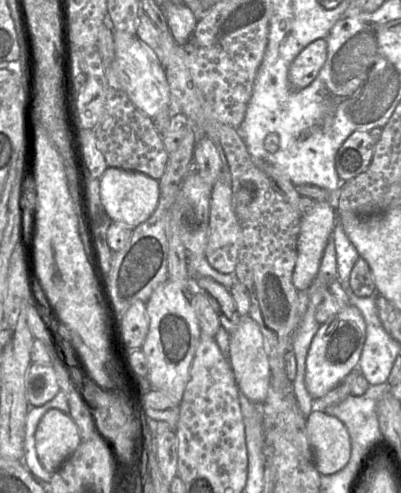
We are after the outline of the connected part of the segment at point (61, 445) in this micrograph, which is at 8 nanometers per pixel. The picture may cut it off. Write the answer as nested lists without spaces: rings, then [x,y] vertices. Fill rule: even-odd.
[[[50,409],[37,426],[35,442],[40,463],[47,471],[55,472],[78,448],[81,438],[69,414]]]

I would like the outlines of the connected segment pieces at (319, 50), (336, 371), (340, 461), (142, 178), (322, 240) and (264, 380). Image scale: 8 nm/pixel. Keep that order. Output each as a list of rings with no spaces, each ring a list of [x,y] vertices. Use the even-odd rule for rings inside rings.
[[[317,39],[307,45],[290,65],[288,78],[293,89],[299,90],[311,84],[327,58],[327,41]]]
[[[349,305],[320,324],[305,363],[305,385],[312,398],[320,398],[358,367],[366,336],[366,324],[357,307]]]
[[[312,411],[306,416],[306,433],[320,475],[334,474],[347,465],[350,436],[339,419],[324,411]]]
[[[107,167],[100,180],[101,202],[113,222],[134,229],[155,211],[159,200],[159,182],[150,176],[121,168]]]
[[[318,202],[309,213],[302,215],[292,273],[292,283],[298,291],[308,290],[317,276],[336,222],[336,209],[330,202]]]
[[[241,316],[237,329],[230,334],[229,362],[234,372],[239,391],[253,403],[263,403],[271,380],[269,356],[264,346],[258,324],[249,316]]]

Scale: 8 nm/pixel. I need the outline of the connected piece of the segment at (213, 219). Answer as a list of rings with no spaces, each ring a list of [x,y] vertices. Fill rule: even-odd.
[[[223,170],[212,187],[209,232],[205,258],[212,268],[233,274],[242,245],[243,232],[232,205],[231,179]]]

